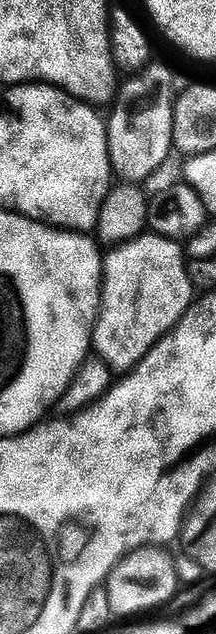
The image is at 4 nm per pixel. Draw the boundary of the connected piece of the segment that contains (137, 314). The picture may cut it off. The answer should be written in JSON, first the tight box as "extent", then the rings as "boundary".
{"extent":[93,235,197,370],"boundary":[[[144,235],[112,248],[106,254],[103,300],[95,322],[93,349],[112,370],[134,369],[191,308],[197,290],[187,274],[189,261],[183,258],[183,249],[180,242],[170,241],[168,237]]]}

